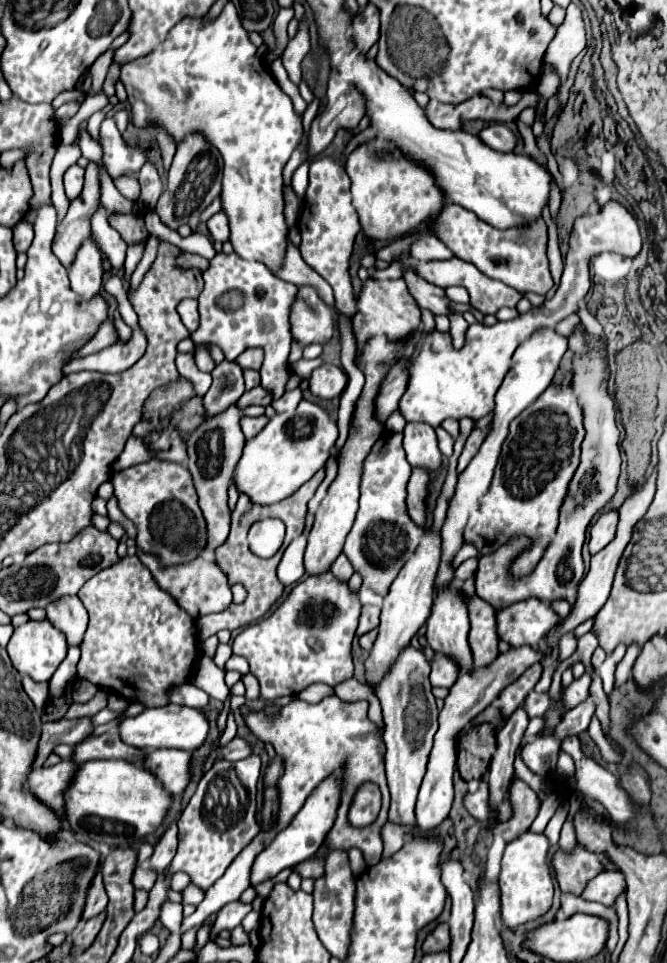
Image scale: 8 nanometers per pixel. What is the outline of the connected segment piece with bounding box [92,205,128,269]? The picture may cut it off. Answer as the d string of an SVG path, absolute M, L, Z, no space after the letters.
M100 205L92 217L92 235L98 243L98 247L102 249L102 253L108 257L108 261L112 263L114 269L122 269L124 257L126 257L126 243L120 237L120 233L110 227L108 223L108 211L104 205Z

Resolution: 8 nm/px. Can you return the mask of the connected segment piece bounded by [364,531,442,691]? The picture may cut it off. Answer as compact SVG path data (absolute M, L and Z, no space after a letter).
M426 531L426 537L422 539L420 547L416 549L414 557L402 567L396 581L390 587L390 593L384 599L382 615L380 615L380 629L378 637L374 641L374 647L370 649L368 659L364 661L366 669L366 685L374 691L374 687L380 683L380 679L390 671L392 663L398 659L400 651L410 645L412 637L418 633L418 629L428 621L430 609L432 609L432 589L434 589L434 577L440 563L440 533Z

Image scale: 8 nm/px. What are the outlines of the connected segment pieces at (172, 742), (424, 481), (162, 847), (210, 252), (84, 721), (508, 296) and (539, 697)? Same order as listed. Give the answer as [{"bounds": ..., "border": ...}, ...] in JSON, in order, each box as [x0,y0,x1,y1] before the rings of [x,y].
[{"bounds":[118,705,208,751],"border":[[[164,705],[164,707],[152,707],[144,709],[136,717],[126,717],[118,723],[118,733],[120,739],[126,745],[132,745],[136,749],[184,749],[184,751],[194,751],[198,749],[206,735],[208,735],[208,719],[200,709],[184,707],[184,705]]]},{"bounds":[408,469,428,525],"border":[[[414,469],[408,483],[408,513],[416,525],[426,523],[426,495],[428,495],[428,475],[422,469]]]},{"bounds":[150,823,176,873],"border":[[[170,823],[168,829],[162,833],[162,837],[158,839],[158,843],[154,845],[154,853],[150,857],[150,867],[156,869],[158,873],[164,871],[164,867],[168,867],[168,863],[172,861],[174,853],[176,853],[176,823]]]},{"bounds":[174,233,216,259],"border":[[[192,233],[190,237],[178,237],[176,235],[176,241],[174,241],[182,251],[188,251],[188,253],[196,253],[196,255],[202,255],[204,259],[212,259],[216,255],[212,243],[208,237],[200,235],[200,233]]]},{"bounds":[32,717,94,769],"border":[[[90,717],[70,719],[70,721],[68,719],[60,719],[60,721],[44,723],[32,769],[40,767],[56,745],[60,745],[60,743],[66,743],[66,745],[80,743],[80,739],[88,737],[92,733],[92,729],[94,727],[92,727],[92,719]]]},{"bounds":[412,257,522,315],"border":[[[456,257],[444,259],[444,261],[426,261],[426,263],[414,259],[412,265],[414,265],[416,273],[422,275],[422,277],[424,277],[426,281],[430,281],[432,285],[438,285],[438,287],[442,287],[442,289],[446,289],[446,287],[450,287],[450,285],[460,285],[460,287],[464,287],[464,289],[468,291],[468,295],[470,295],[470,305],[472,305],[474,309],[478,309],[480,313],[484,313],[484,315],[486,315],[486,313],[494,315],[494,313],[496,313],[498,309],[502,309],[502,307],[516,307],[516,303],[518,303],[520,297],[522,297],[522,295],[520,295],[518,291],[514,291],[512,287],[506,287],[504,283],[482,275],[472,263],[466,263],[466,261],[456,259]]]},{"bounds":[522,691,550,717],"border":[[[532,691],[526,697],[522,707],[524,707],[524,711],[528,711],[528,717],[542,717],[548,711],[548,707],[550,707],[550,695],[548,693],[542,695],[542,693]]]}]

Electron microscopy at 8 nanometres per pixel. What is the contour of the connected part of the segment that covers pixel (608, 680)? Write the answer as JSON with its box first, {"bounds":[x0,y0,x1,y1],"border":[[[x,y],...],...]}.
{"bounds":[598,657,616,695],"border":[[[608,657],[608,659],[604,661],[604,665],[600,667],[600,671],[598,671],[598,675],[602,677],[602,685],[604,685],[604,693],[606,693],[606,695],[610,695],[612,685],[614,685],[614,669],[616,669],[616,663]]]}

